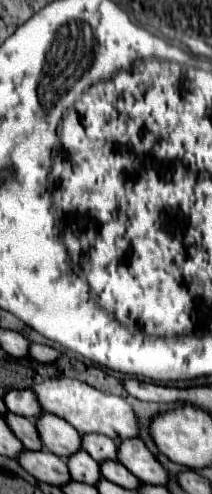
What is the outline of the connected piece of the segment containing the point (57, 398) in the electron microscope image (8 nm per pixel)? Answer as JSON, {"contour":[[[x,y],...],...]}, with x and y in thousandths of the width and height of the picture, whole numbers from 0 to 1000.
{"contour":[[[245,765],[198,777],[160,777],[151,789],[189,802],[189,818],[208,818],[208,834],[236,834],[311,854],[330,854],[387,883],[396,879],[491,879],[547,895],[575,895],[594,887],[651,887],[651,846],[623,830],[623,822],[566,806],[491,798],[377,769],[340,765]]]}

